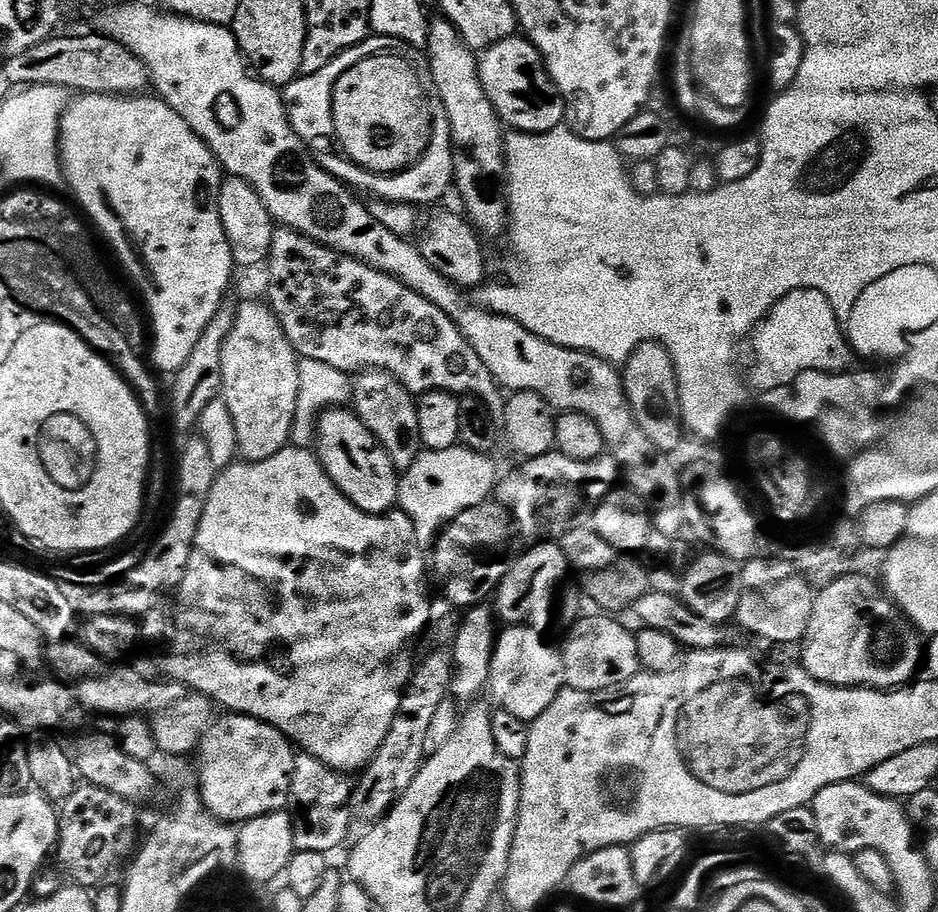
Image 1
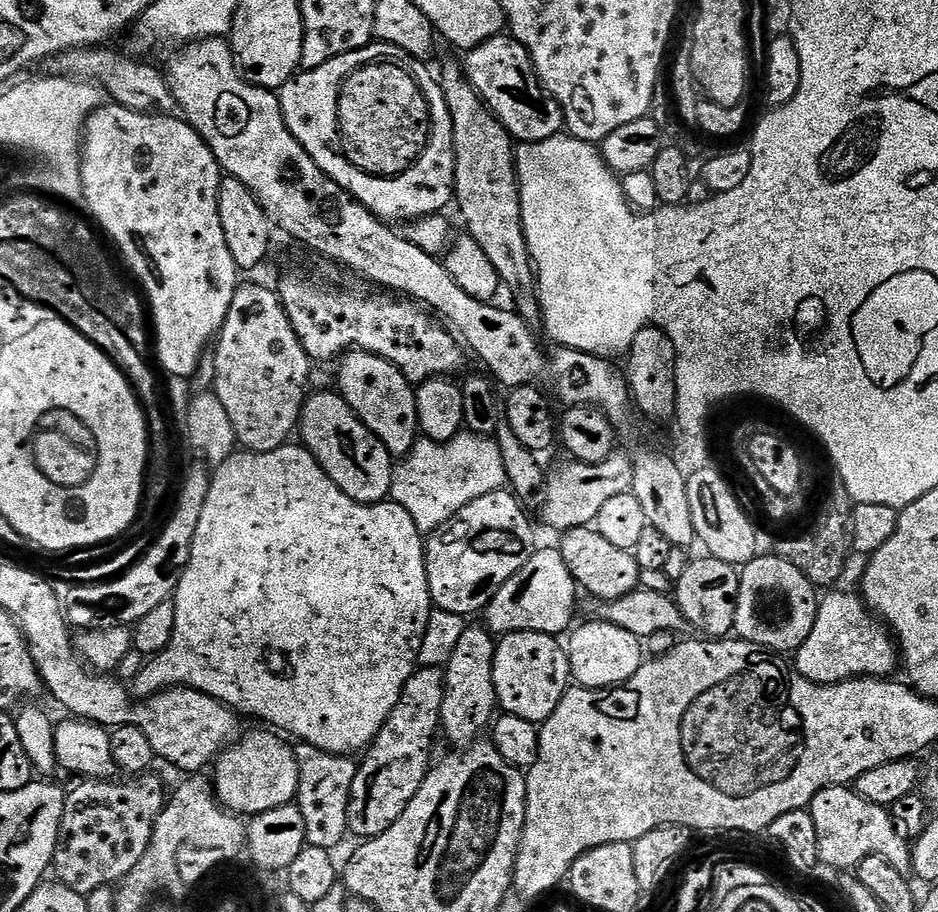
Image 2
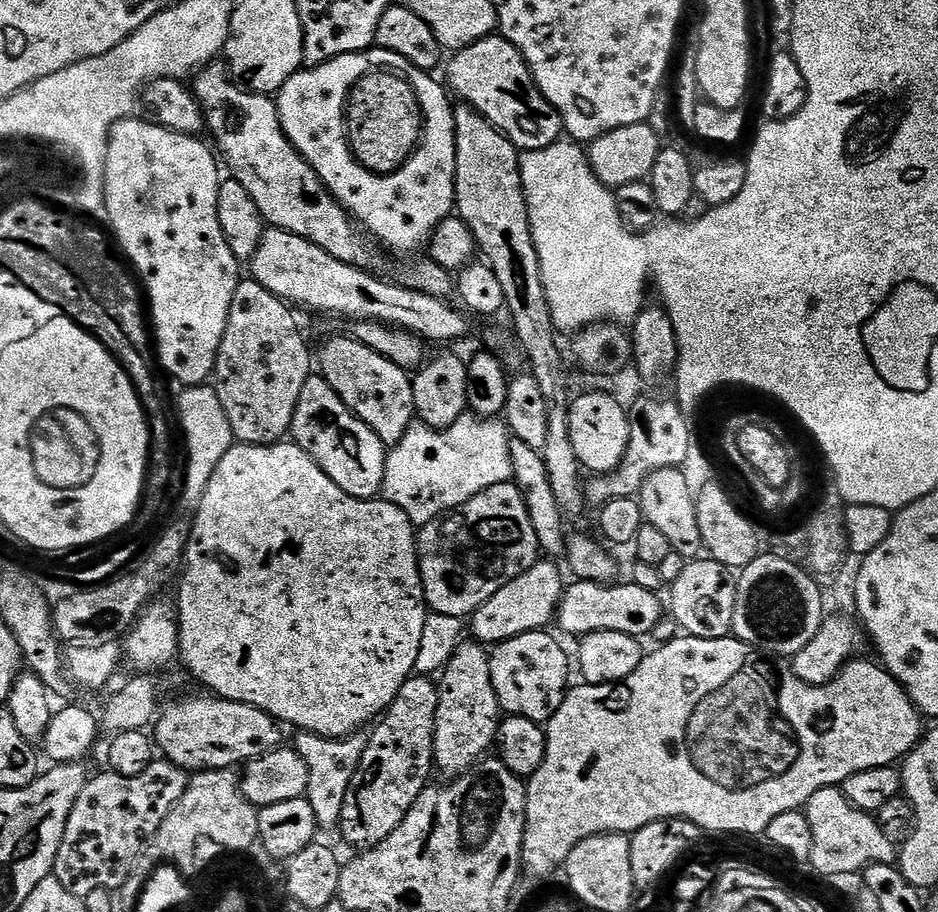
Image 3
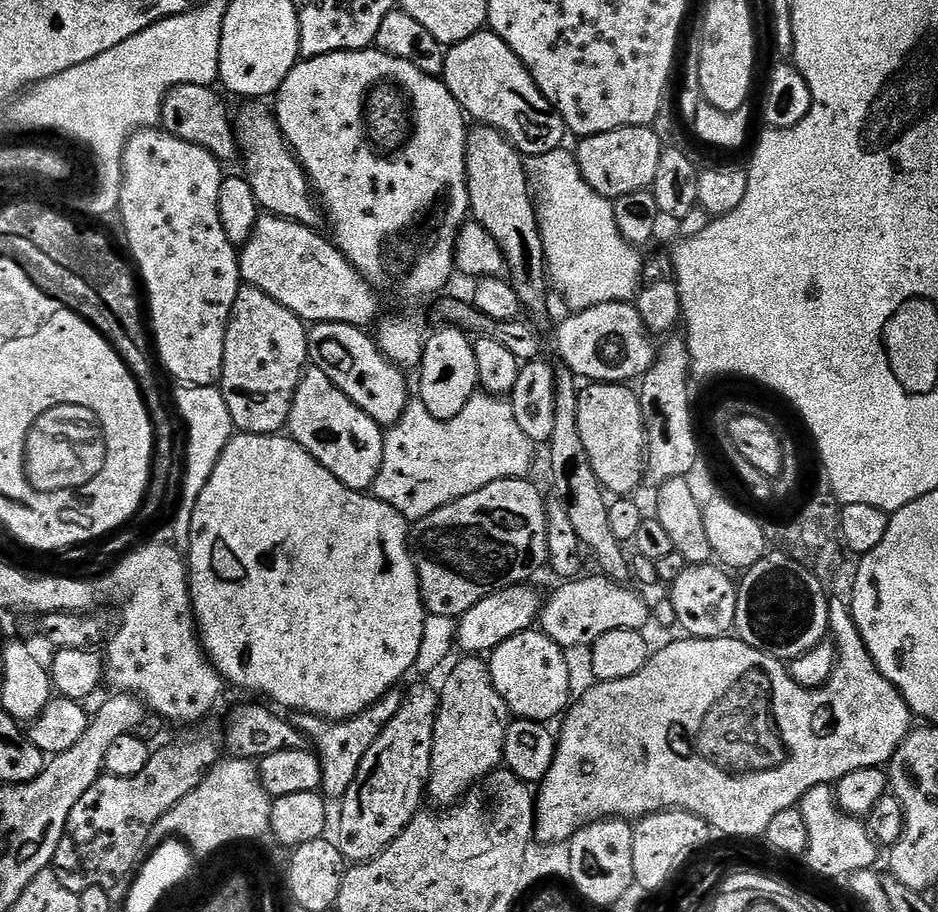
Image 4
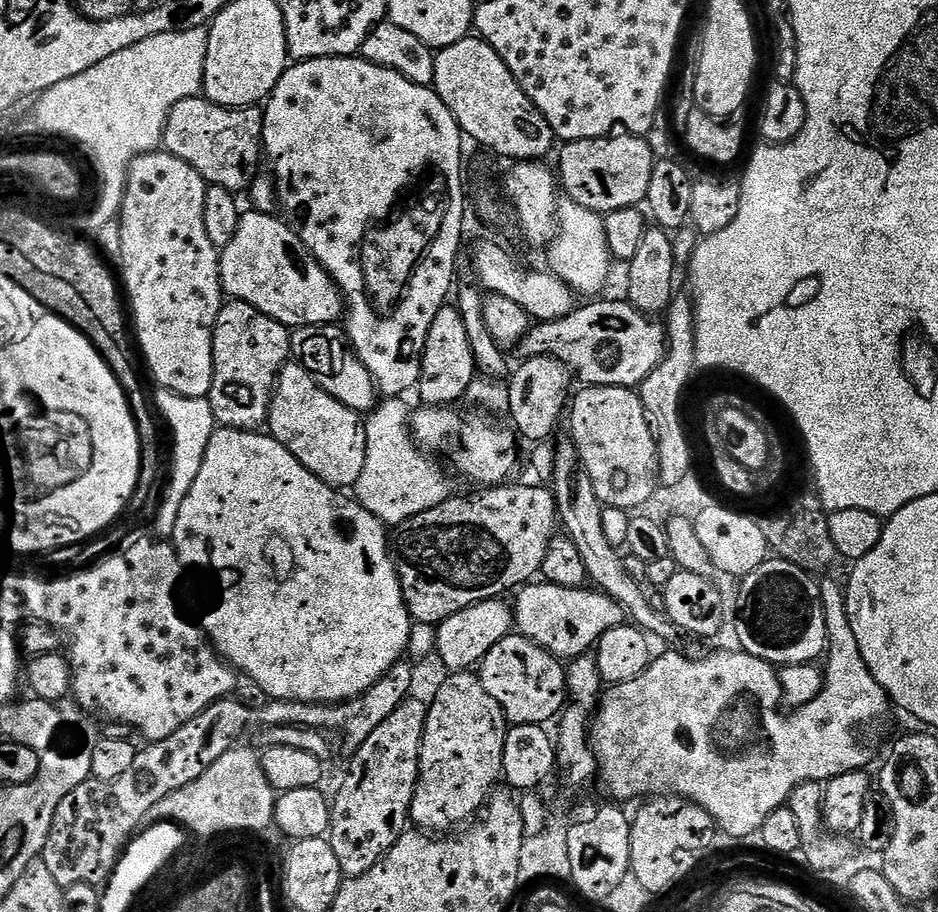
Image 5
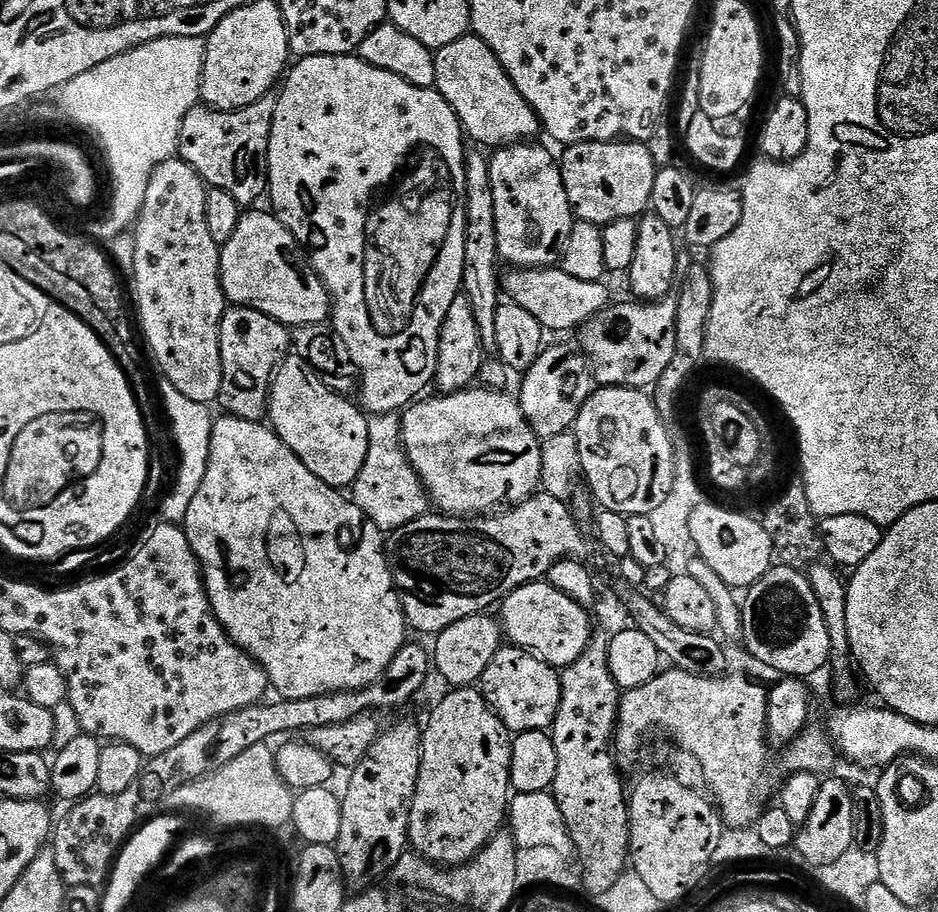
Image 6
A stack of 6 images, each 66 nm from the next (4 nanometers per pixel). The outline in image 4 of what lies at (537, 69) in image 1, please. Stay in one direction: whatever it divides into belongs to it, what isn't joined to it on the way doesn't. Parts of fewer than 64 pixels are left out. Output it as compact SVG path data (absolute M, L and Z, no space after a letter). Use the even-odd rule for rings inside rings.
M481 30L462 42L451 45L444 54L444 85L464 110L465 117L476 119L480 126L497 128L508 139L509 144L525 158L555 152L566 137L563 120L556 115L548 99L541 94L524 64L512 53L510 48L491 30Z

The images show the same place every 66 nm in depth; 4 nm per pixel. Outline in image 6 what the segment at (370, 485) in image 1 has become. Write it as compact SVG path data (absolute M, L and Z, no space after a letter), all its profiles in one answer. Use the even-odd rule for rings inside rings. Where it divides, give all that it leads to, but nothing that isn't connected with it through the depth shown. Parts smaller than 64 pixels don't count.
M292 354L276 369L272 390L268 397L267 419L280 441L286 445L302 463L322 482L337 490L347 489L355 484L368 453L369 417L355 403L348 401L347 395L341 394L329 386L324 377L310 366L298 354Z

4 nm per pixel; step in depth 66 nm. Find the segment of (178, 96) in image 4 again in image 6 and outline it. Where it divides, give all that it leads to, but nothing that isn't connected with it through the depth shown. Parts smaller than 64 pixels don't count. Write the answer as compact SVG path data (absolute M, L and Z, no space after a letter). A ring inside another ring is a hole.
M279 91L267 92L258 102L233 112L210 108L201 102L183 119L179 134L179 157L204 179L208 188L226 190L242 206L265 199L268 190L268 151L274 110L278 110Z

